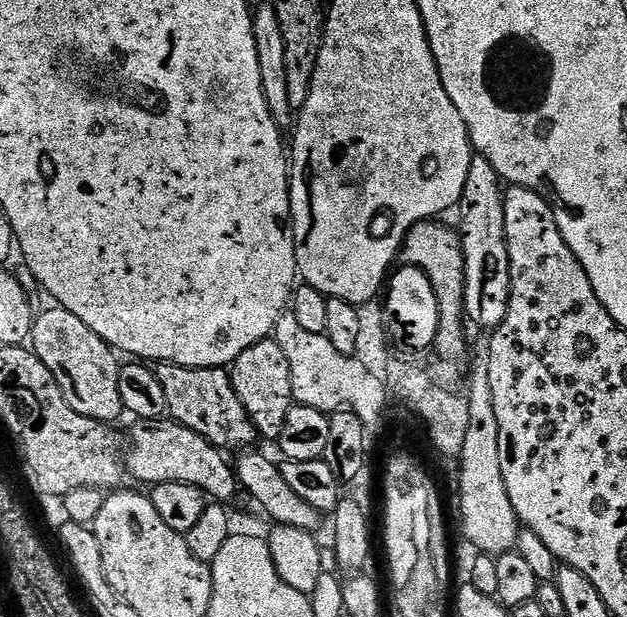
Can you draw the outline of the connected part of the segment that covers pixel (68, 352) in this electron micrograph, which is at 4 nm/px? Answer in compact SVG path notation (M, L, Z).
M62 308L54 309L44 309L34 319L30 345L45 364L45 368L53 372L68 406L72 406L81 416L115 424L115 421L125 414L119 383L121 362L118 362L120 359L116 351L112 350L105 340L101 340L101 336L97 336L89 327L81 324L81 320L73 316L73 312Z

